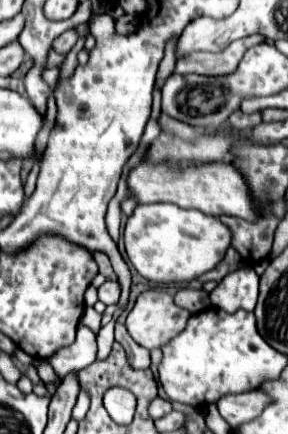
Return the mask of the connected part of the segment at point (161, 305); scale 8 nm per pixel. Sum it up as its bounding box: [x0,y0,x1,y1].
[126,289,190,349]

